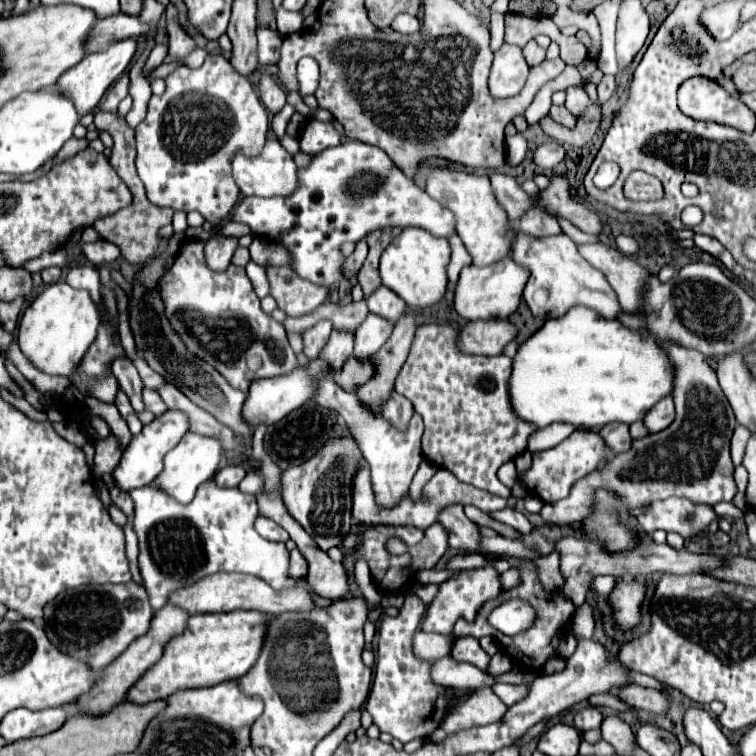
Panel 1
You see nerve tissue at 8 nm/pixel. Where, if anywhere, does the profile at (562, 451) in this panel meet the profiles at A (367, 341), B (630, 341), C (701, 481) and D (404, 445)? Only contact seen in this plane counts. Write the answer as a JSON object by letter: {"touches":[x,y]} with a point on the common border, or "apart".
{"A":"apart","B":{"touches":[587,428]},"C":{"touches":[577,480]},"D":"apart"}

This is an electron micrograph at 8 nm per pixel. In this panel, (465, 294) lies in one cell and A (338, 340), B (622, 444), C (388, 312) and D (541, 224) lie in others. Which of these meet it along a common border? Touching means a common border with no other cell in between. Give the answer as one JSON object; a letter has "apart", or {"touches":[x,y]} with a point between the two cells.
{"A":"apart","B":"apart","C":"apart","D":"apart"}

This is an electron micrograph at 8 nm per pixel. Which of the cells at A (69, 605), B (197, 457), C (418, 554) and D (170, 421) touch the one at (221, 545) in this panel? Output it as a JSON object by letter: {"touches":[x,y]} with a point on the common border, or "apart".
{"A":{"touches":[148,596]},"B":{"touches":[175,498]},"C":"apart","D":{"touches":[142,486]}}

